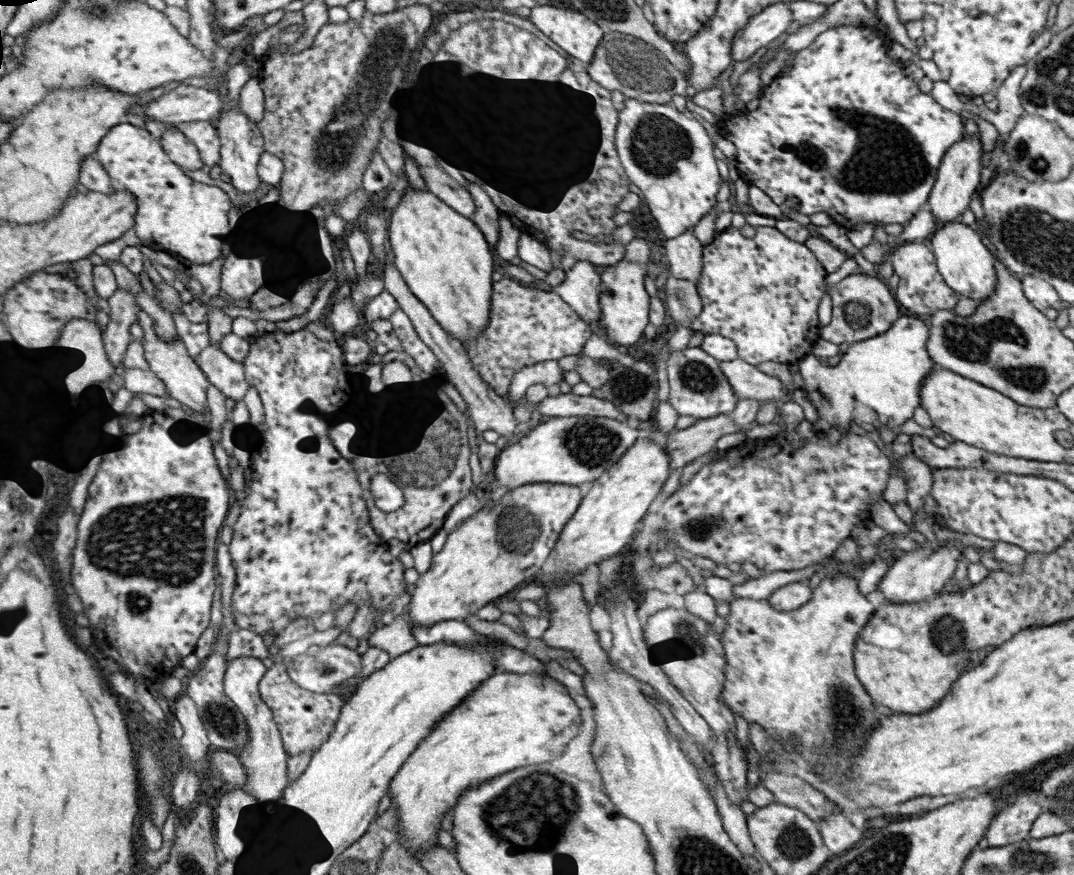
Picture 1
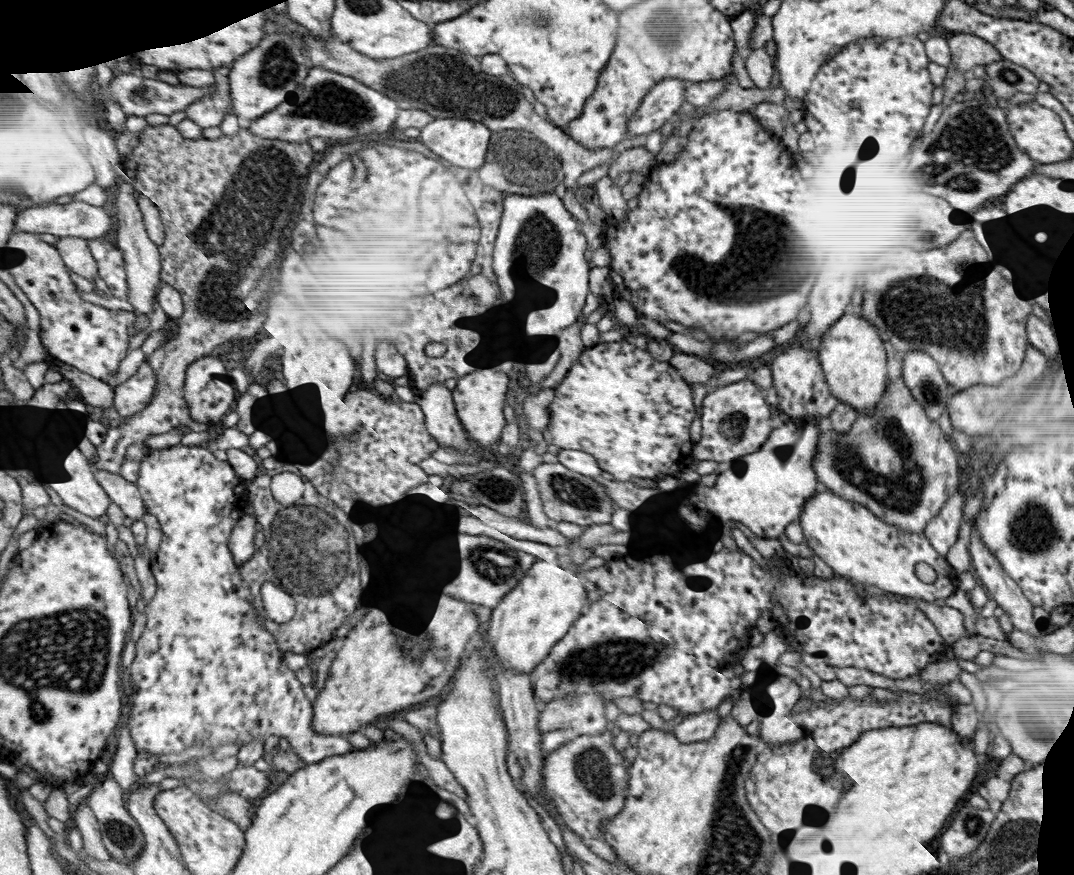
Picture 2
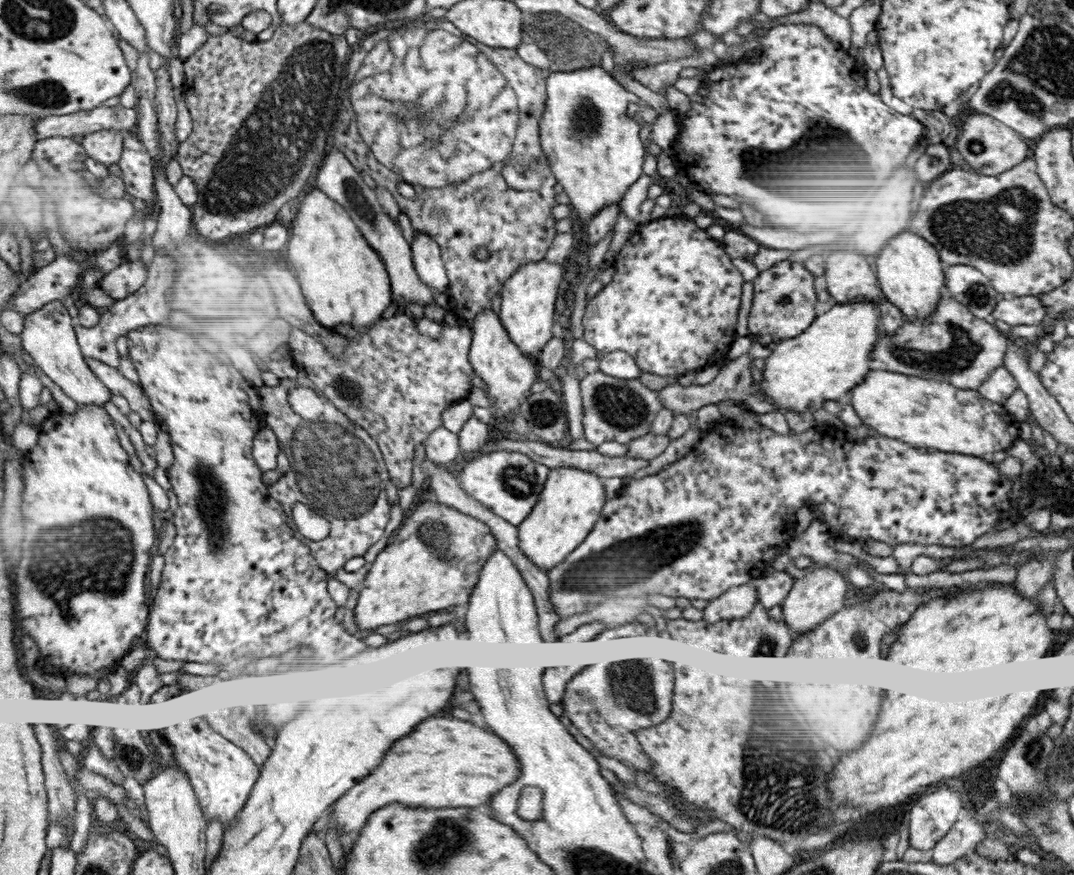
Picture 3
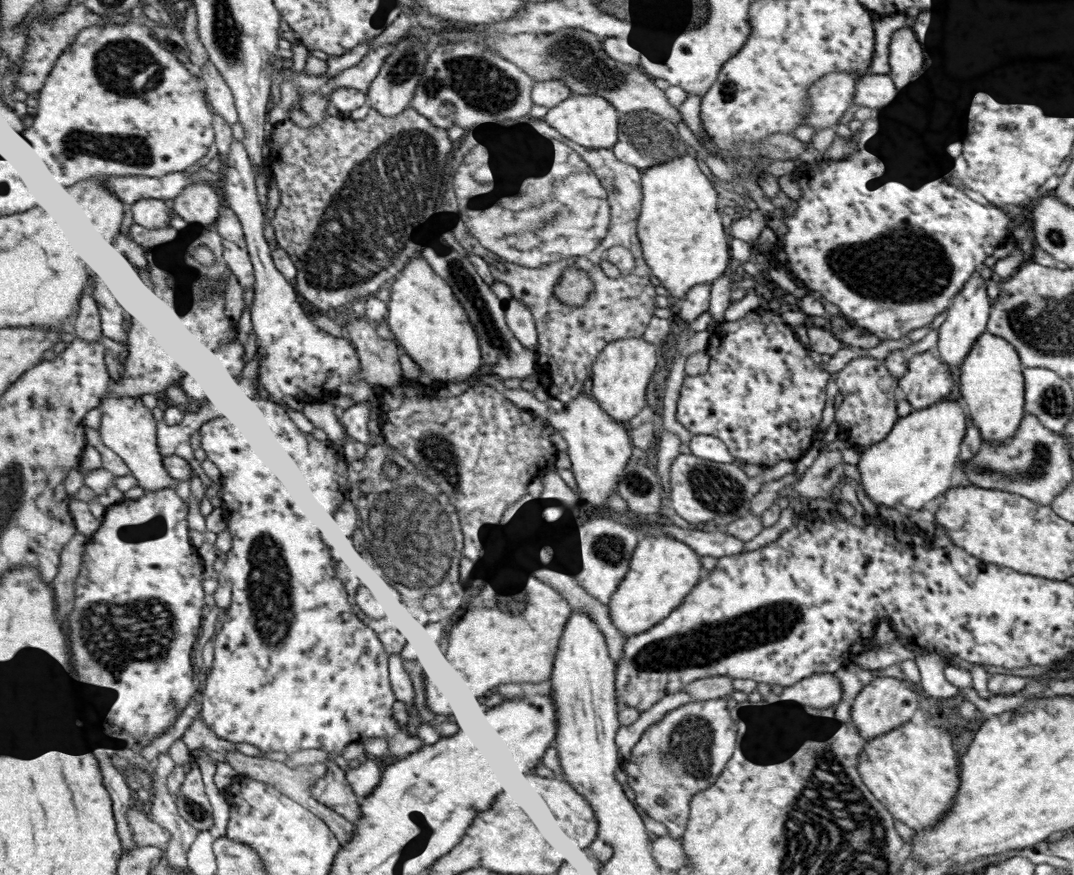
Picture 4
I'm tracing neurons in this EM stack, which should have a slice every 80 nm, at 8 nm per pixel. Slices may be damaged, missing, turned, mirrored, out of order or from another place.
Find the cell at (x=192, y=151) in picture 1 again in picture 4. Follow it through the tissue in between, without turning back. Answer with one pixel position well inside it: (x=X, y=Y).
(x=200, y=204)

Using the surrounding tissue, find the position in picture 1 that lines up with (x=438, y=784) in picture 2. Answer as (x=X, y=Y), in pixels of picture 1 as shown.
(x=542, y=657)

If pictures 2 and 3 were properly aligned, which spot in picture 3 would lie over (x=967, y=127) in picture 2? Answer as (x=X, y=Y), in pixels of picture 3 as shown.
(x=1039, y=51)

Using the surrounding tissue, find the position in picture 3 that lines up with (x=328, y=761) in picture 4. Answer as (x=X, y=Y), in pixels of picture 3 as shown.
(x=264, y=671)

